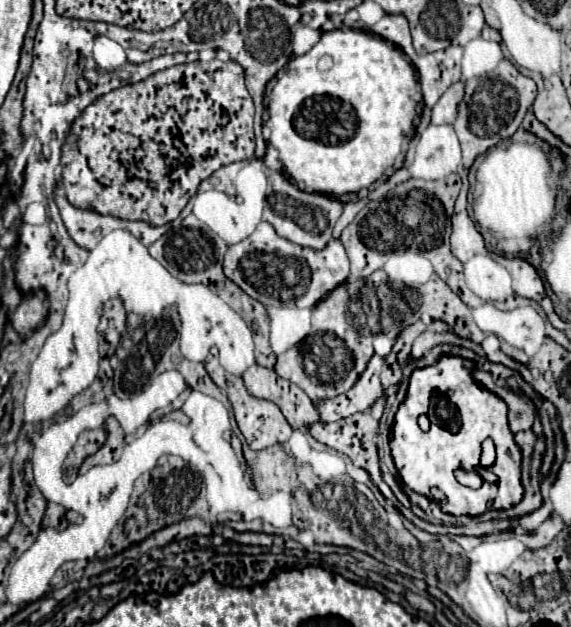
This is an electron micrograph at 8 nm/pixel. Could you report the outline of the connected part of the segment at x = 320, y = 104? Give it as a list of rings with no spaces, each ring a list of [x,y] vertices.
[[[339,28],[323,32],[321,40],[307,54],[295,56],[289,68],[279,72],[271,84],[267,106],[269,144],[279,152],[279,160],[295,184],[305,192],[339,196],[369,188],[393,168],[395,158],[401,154],[403,138],[417,116],[417,94],[415,68],[395,44],[363,30]]]

